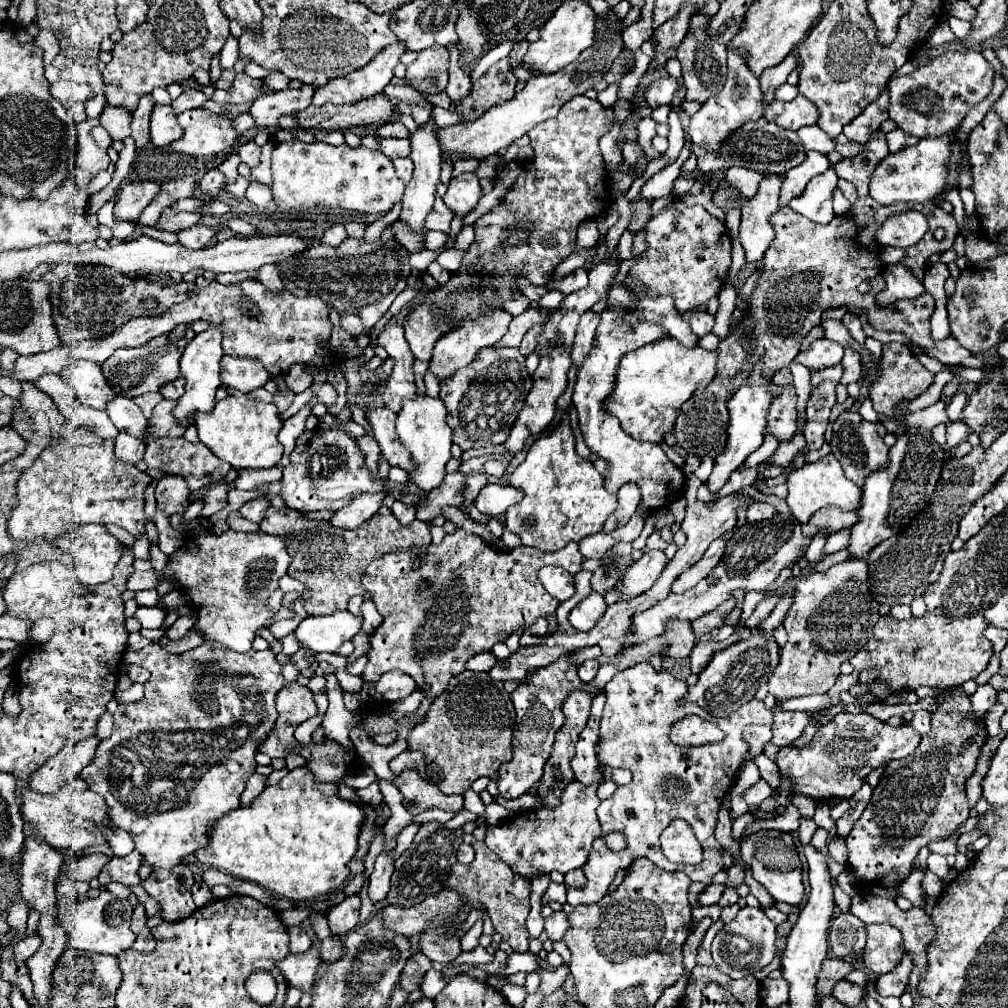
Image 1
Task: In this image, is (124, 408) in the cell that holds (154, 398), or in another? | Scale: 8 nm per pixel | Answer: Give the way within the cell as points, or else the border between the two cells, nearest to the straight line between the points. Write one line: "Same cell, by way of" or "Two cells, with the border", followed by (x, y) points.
Two cells, with the border (133, 399), (133, 401), (137, 404), (137, 407), (141, 409), (142, 414), (146, 417), (146, 422), (148, 424)

